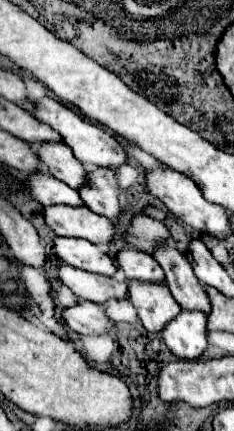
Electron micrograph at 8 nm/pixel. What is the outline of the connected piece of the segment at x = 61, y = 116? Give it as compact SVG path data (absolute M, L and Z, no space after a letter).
M44 97L40 101L34 101L34 111L32 113L36 115L36 119L40 119L46 125L50 125L52 129L56 129L64 137L64 143L74 151L76 157L80 157L80 161L82 161L82 165L86 169L94 169L94 167L110 167L110 169L116 169L116 167L120 167L122 163L128 161L128 155L126 155L124 147L116 141L114 135L110 135L108 131L104 131L98 125L86 123L70 107L58 103L58 101L50 99L50 97Z

